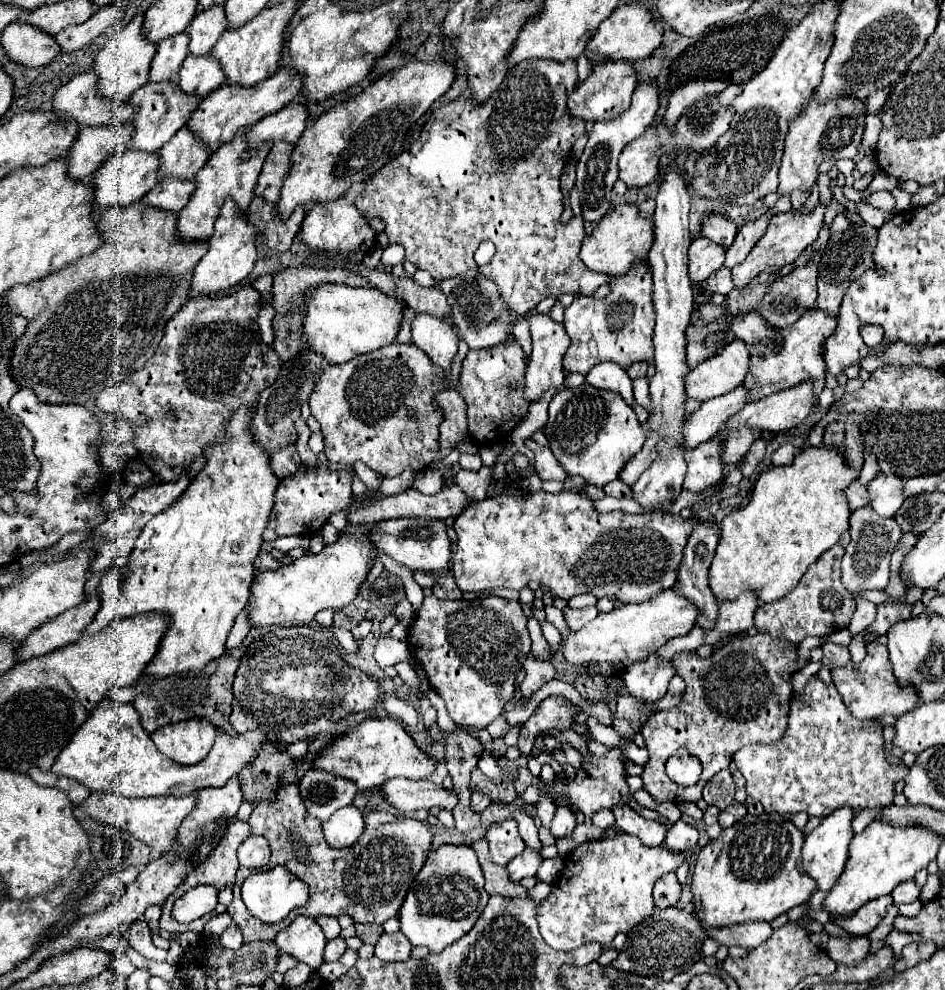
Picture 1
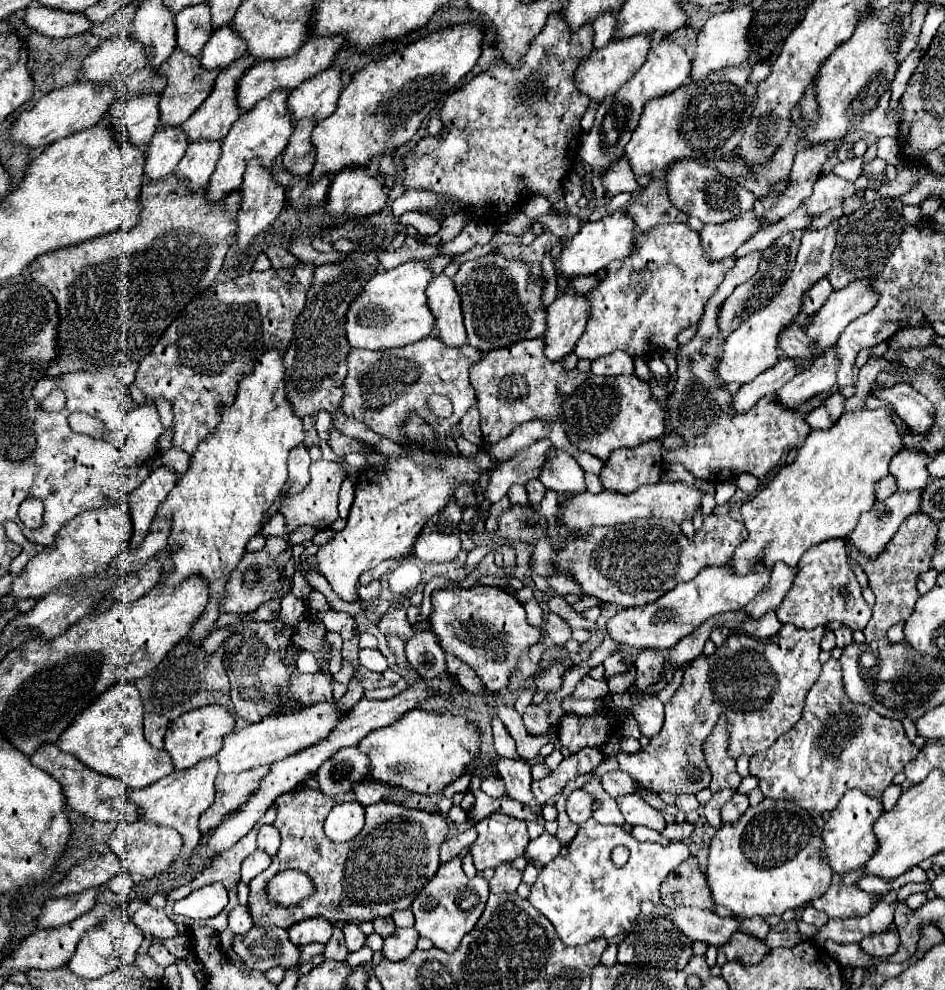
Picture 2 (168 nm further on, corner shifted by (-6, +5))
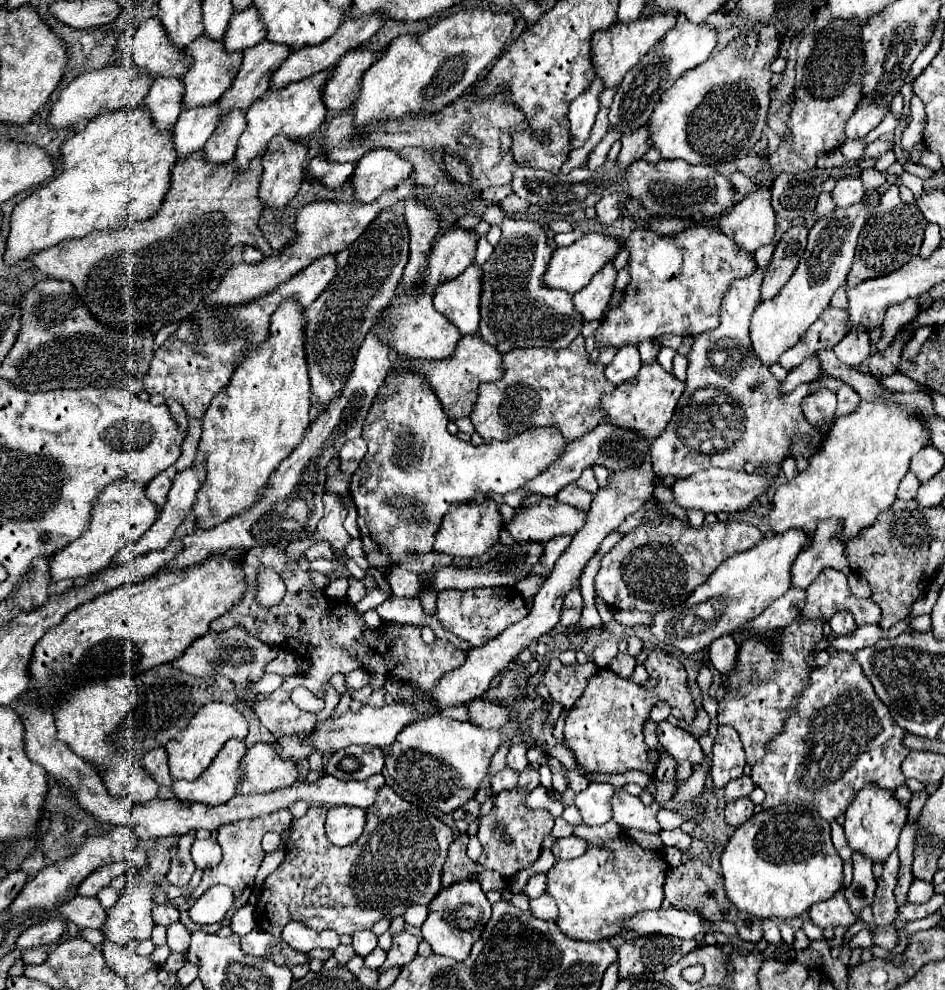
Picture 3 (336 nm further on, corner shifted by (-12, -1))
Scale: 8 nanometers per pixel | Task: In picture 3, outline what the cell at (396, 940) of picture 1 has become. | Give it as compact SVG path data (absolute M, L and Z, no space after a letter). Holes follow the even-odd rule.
M403 930L403 932L395 934L393 944L391 944L389 952L387 952L387 960L385 960L383 968L381 968L381 972L391 968L391 966L409 964L417 956L417 944L419 944L419 938L415 934L411 934L409 930Z

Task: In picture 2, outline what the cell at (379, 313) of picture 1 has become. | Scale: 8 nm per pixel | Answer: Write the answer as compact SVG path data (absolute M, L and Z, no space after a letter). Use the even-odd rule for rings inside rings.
M405 262L393 270L375 274L357 294L345 320L345 336L349 348L389 350L413 344L433 332L433 314L427 306L425 288L431 280L431 272L423 262Z

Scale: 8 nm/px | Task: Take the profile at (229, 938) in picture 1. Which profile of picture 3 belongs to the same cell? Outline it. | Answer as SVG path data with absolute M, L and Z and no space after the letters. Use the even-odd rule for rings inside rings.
M245 904L241 906L233 916L231 916L231 930L235 934L249 934L255 926L257 926L257 920L255 920L255 910L253 906Z

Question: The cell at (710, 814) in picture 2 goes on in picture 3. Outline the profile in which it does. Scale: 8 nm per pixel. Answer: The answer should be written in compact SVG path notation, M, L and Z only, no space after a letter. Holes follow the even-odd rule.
M741 776L739 780L731 780L731 784L727 784L727 788L725 788L725 802L745 798L753 790L755 790L755 782L749 776Z

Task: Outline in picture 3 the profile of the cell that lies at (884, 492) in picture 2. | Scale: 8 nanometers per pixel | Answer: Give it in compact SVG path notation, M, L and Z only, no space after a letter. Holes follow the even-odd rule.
M909 472L909 474L901 480L901 484L899 484L897 498L901 498L901 500L911 500L911 498L915 496L915 492L919 490L919 486L921 486L921 482L915 478L915 474Z

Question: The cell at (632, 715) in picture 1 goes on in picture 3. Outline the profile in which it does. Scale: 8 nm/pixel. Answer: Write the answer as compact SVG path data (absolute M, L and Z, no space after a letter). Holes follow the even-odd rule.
M667 720L659 724L657 730L659 742L663 744L663 748L677 760L687 760L691 764L699 764L703 762L703 752L699 742L695 740L693 734L689 734L687 730L681 730L673 724L669 724Z

